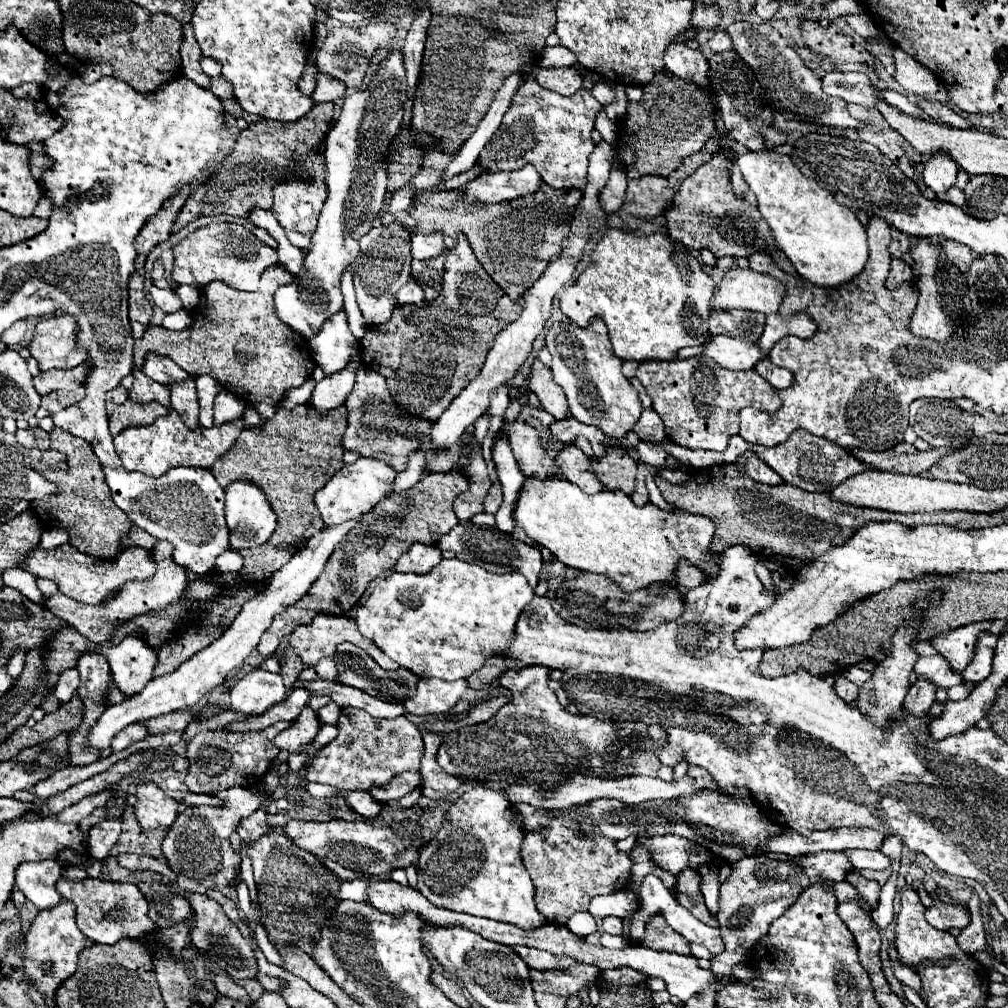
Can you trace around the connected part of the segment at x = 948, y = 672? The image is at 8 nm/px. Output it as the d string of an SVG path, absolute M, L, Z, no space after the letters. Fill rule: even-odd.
M928 640L918 642L914 646L914 650L918 652L918 660L914 664L916 676L924 676L936 688L950 688L950 686L956 686L962 682L962 676L958 672L954 672L950 668L950 664L946 664L946 660L942 660L942 656L938 656L938 652L934 652L934 648Z

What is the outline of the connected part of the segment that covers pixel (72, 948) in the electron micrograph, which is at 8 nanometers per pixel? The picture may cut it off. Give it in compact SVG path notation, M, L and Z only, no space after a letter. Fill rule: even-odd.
M62 900L50 910L40 910L24 938L24 974L48 1002L54 1000L60 984L76 972L78 952L84 948L84 936L76 926L74 912L76 908L68 900Z

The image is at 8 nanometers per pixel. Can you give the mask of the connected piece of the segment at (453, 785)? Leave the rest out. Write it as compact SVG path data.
M424 732L424 758L422 758L422 794L426 798L448 798L450 794L454 794L460 788L460 780L442 772L442 768L436 764L436 752L438 746L442 744L442 736L440 734L432 734L432 732Z

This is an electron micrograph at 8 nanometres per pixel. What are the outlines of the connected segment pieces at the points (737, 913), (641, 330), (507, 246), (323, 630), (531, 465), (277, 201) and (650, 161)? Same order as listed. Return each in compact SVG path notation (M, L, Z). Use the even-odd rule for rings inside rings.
M816 852L806 856L756 856L742 858L738 864L732 864L730 878L720 886L720 932L724 938L724 952L712 956L710 972L716 978L732 976L736 964L744 962L746 952L768 932L768 926L782 916L782 912L794 904L794 900L810 884L818 880L840 882L846 878L846 872L852 870L850 860L844 852Z
M644 222L644 228L638 228L630 234L610 228L596 244L590 260L592 264L586 266L576 284L572 284L570 290L564 290L560 298L560 308L580 328L586 328L594 318L604 320L610 332L614 354L620 360L672 362L680 348L700 346L708 340L706 316L710 314L710 298L714 296L716 288L714 280L702 270L692 250L668 236L666 226Z
M544 184L536 194L526 198L506 200L498 204L468 204L458 206L460 192L420 192L412 202L410 214L416 218L418 226L412 232L442 232L446 236L458 236L462 230L484 270L494 278L494 282L516 302L546 270L552 256L562 250L562 242L570 232L570 220L574 216L576 204L582 200L580 190L554 190Z
M318 614L318 616L314 618L314 622L310 624L310 628L298 628L294 634L290 634L290 646L292 646L294 652L302 658L302 662L308 664L308 666L316 666L316 664L320 662L320 658L334 656L336 646L342 644L342 642L352 642L352 644L356 644L358 648L363 649L385 670L393 671L400 668L397 662L390 660L372 641L364 638L364 636L358 632L358 626L354 624L354 620L350 620L350 618L346 618L346 616L326 616L326 614Z
M504 418L500 432L508 438L518 468L522 468L526 478L538 478L538 480L562 478L556 460L546 452L540 434L530 424L520 420L508 422Z
M312 154L308 160L296 160L300 168L306 168L312 174L312 182L286 182L274 188L274 214L282 228L286 230L290 242L304 252L310 250L310 238L318 226L318 216L322 210L322 204L326 200L326 166L324 166L324 156L322 154Z
M658 72L652 78L652 82L644 86L642 100L630 102L626 116L620 120L620 140L636 148L638 154L638 160L626 166L626 176L628 178L640 178L646 174L668 176L682 164L684 158L702 150L706 140L710 140L716 134L714 110L716 102L704 92L700 92L700 88L694 82Z

